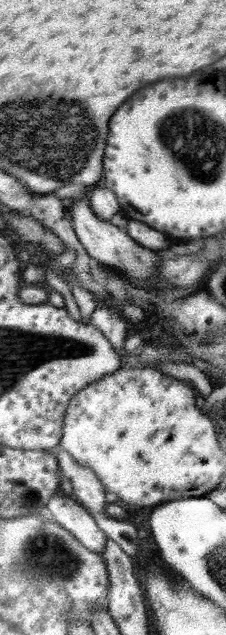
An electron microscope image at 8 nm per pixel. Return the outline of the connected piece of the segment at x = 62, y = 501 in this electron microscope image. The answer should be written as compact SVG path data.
M60 490L49 498L46 508L52 513L53 520L79 540L84 548L100 555L104 552L106 533L97 525L94 517L72 496Z

